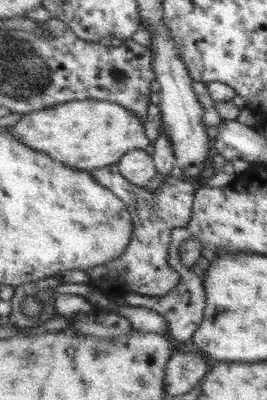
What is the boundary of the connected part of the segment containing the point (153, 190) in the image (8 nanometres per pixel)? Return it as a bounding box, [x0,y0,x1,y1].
[86,164,202,296]

